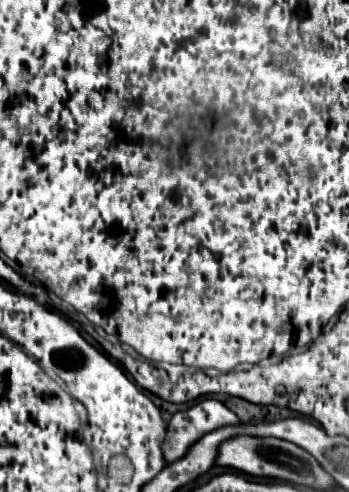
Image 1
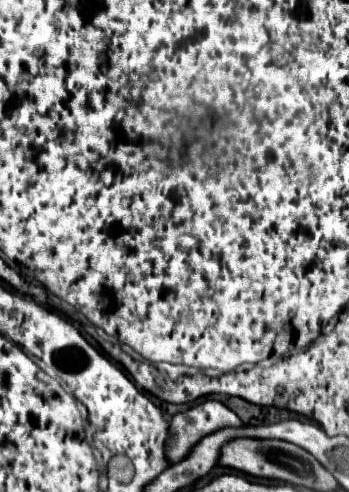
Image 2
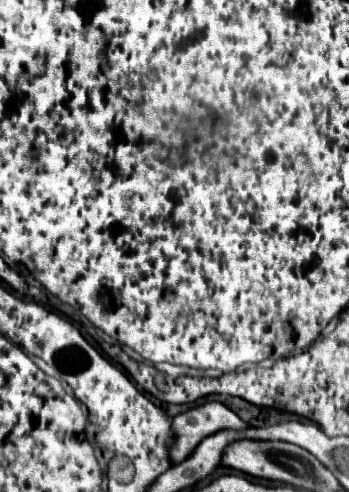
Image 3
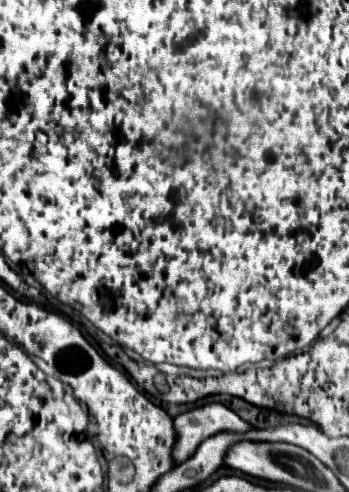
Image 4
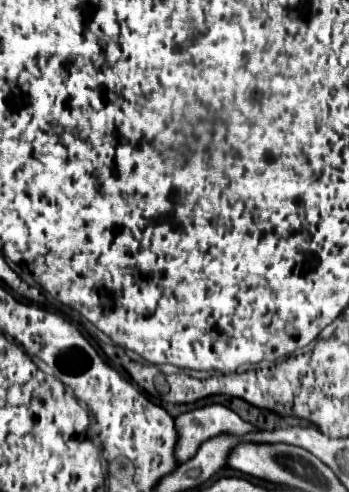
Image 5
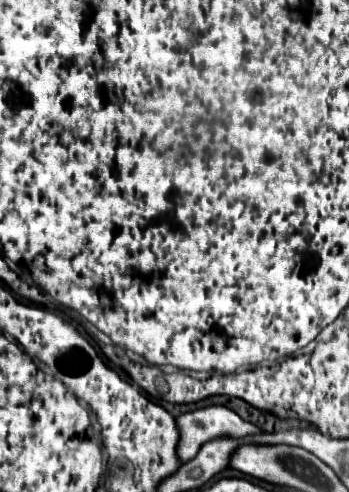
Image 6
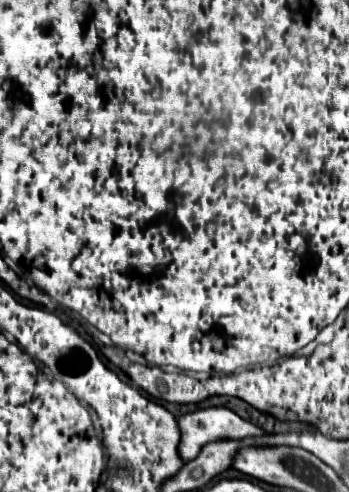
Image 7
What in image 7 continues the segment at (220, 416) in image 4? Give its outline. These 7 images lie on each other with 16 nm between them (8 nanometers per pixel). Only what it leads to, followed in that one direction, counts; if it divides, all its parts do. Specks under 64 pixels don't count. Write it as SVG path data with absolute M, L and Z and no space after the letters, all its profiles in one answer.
M210 406L184 414L178 418L178 426L182 434L178 454L184 462L196 458L196 452L200 452L208 440L220 440L220 436L232 436L236 440L264 434L264 430L252 422L242 420L238 414L224 406Z

